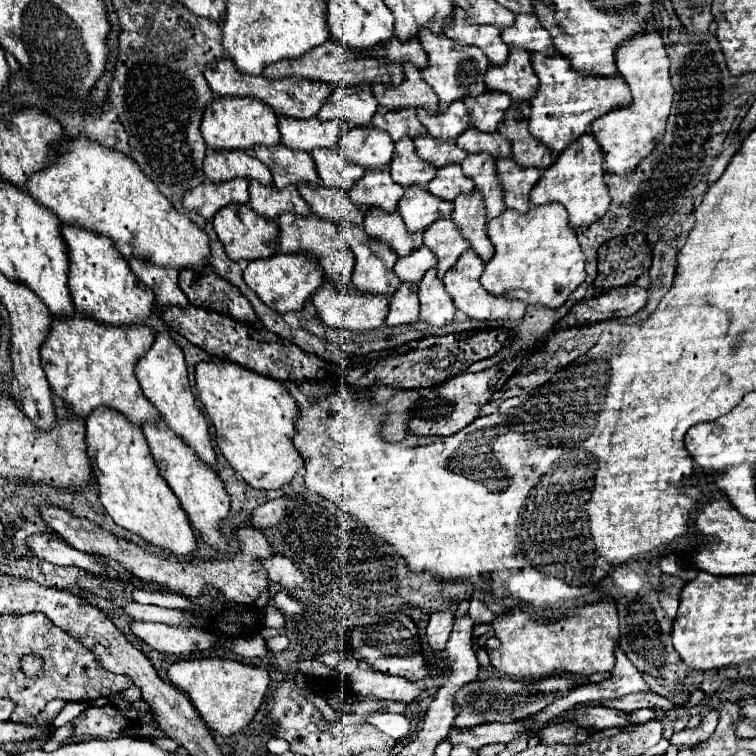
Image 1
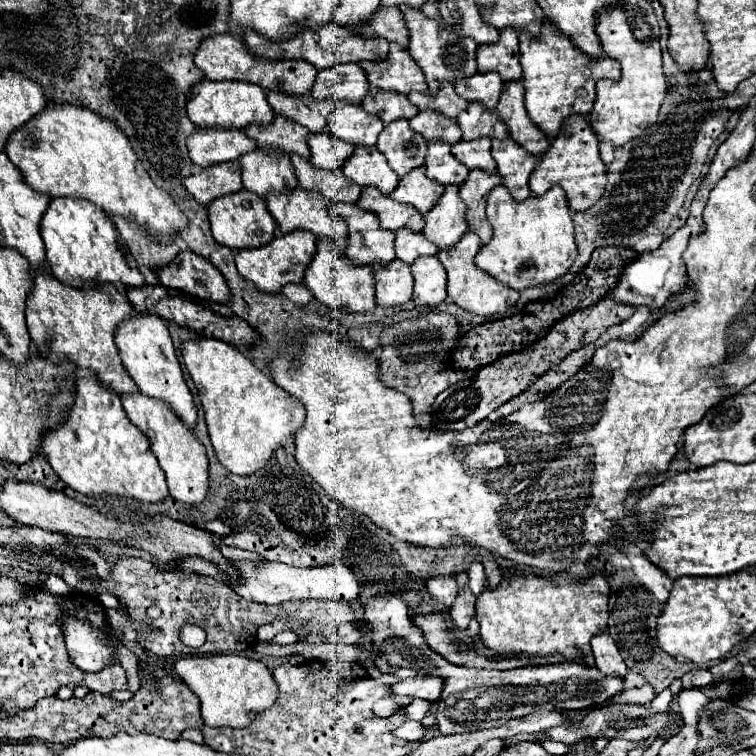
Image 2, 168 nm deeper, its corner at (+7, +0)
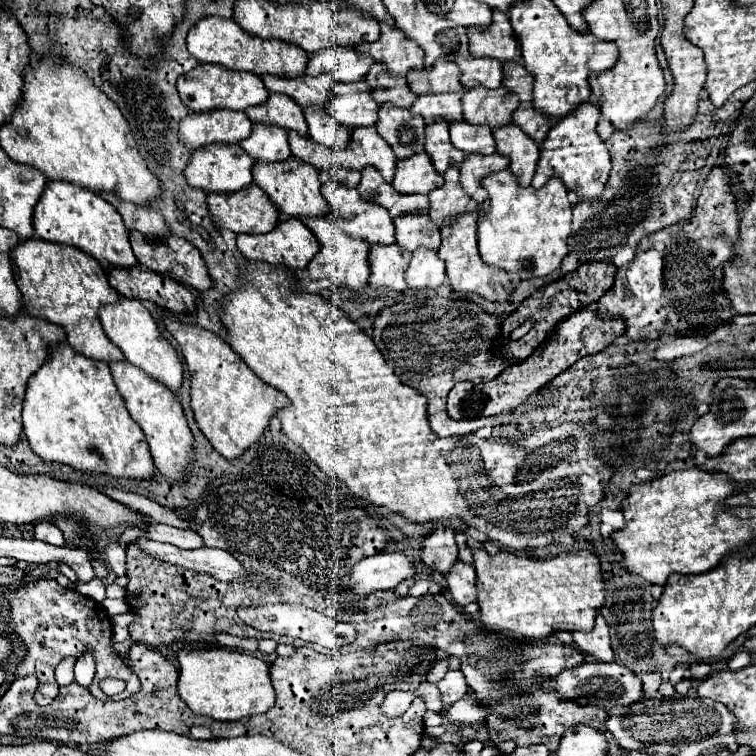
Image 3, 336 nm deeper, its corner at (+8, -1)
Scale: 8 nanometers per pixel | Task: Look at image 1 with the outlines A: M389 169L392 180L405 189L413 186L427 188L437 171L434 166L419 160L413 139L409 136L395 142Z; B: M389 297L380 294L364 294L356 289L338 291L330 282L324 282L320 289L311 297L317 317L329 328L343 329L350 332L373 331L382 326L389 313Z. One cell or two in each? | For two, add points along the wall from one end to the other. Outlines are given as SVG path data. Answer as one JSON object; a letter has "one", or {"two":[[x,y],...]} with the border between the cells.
{"A":"one","B":"one"}

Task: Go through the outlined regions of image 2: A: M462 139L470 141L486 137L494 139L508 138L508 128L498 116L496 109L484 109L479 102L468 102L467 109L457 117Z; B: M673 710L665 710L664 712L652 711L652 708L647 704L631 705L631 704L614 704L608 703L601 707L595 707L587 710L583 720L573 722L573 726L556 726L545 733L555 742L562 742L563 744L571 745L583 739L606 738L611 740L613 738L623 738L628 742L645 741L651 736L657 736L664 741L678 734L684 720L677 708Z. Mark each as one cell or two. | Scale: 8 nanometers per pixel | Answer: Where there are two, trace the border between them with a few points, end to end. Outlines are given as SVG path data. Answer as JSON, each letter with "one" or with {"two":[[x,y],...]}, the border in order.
{"A":"one","B":"one"}

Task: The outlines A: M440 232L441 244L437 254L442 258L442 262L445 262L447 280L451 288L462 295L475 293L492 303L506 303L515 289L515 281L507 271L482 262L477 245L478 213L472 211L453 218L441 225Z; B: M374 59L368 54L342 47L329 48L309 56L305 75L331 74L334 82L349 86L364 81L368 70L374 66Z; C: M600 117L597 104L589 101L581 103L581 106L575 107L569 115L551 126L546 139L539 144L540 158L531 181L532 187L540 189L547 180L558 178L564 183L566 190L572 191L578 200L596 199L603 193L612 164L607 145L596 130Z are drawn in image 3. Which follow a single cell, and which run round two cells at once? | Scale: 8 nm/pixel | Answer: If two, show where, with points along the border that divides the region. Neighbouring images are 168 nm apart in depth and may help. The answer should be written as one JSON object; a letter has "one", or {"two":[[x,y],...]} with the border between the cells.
{"A":"one","B":"one","C":"one"}

